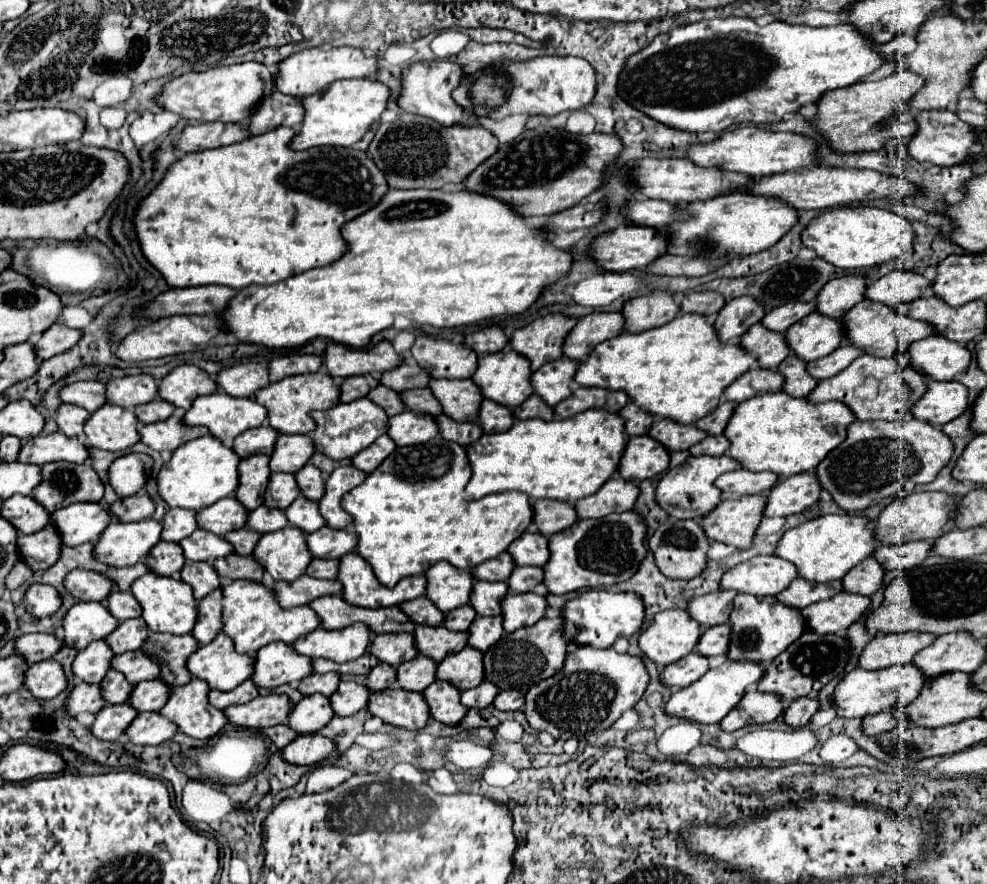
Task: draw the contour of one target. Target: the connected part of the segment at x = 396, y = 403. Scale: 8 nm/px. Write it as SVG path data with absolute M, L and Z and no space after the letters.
M383 385L371 389L369 395L367 395L367 399L371 399L375 405L379 405L389 417L391 417L391 415L397 415L397 413L401 413L401 411L405 411L405 407L401 405L399 393L391 391L389 387L383 387Z

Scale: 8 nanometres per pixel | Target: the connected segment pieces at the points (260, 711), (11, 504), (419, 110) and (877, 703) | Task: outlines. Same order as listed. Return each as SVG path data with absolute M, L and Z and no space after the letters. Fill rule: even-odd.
M259 695L245 705L231 705L223 713L231 725L245 729L265 729L287 721L291 711L287 695Z
M13 495L3 501L1 515L17 529L17 533L37 533L47 525L47 511L31 497Z
M453 61L415 63L407 71L403 71L403 91L401 91L401 97L399 97L397 103L407 113L431 117L445 127L463 123L463 109L451 97L451 91L455 91L461 85L463 75L465 75L463 67L459 63L453 63Z
M893 665L887 669L877 669L877 671L863 671L863 669L853 669L847 673L835 687L831 695L831 707L835 709L837 717L867 717L875 715L881 711L891 711L897 703L897 699L911 701L919 693L919 687L923 687L925 677L915 665Z

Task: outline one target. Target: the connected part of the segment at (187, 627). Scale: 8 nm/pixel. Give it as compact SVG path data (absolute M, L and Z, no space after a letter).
M145 573L131 585L133 597L139 601L147 627L151 631L159 633L171 633L171 635L187 635L191 633L191 627L195 625L195 597L191 587L187 587L183 581L175 577L161 577L155 573Z

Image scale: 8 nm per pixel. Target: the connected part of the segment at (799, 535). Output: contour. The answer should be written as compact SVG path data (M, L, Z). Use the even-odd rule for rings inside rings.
M839 513L839 515L823 515L811 521L801 523L783 533L777 543L775 555L791 561L797 567L801 579L811 583L829 583L841 579L845 571L861 563L865 557L875 551L873 529L867 529L869 519L855 513Z

